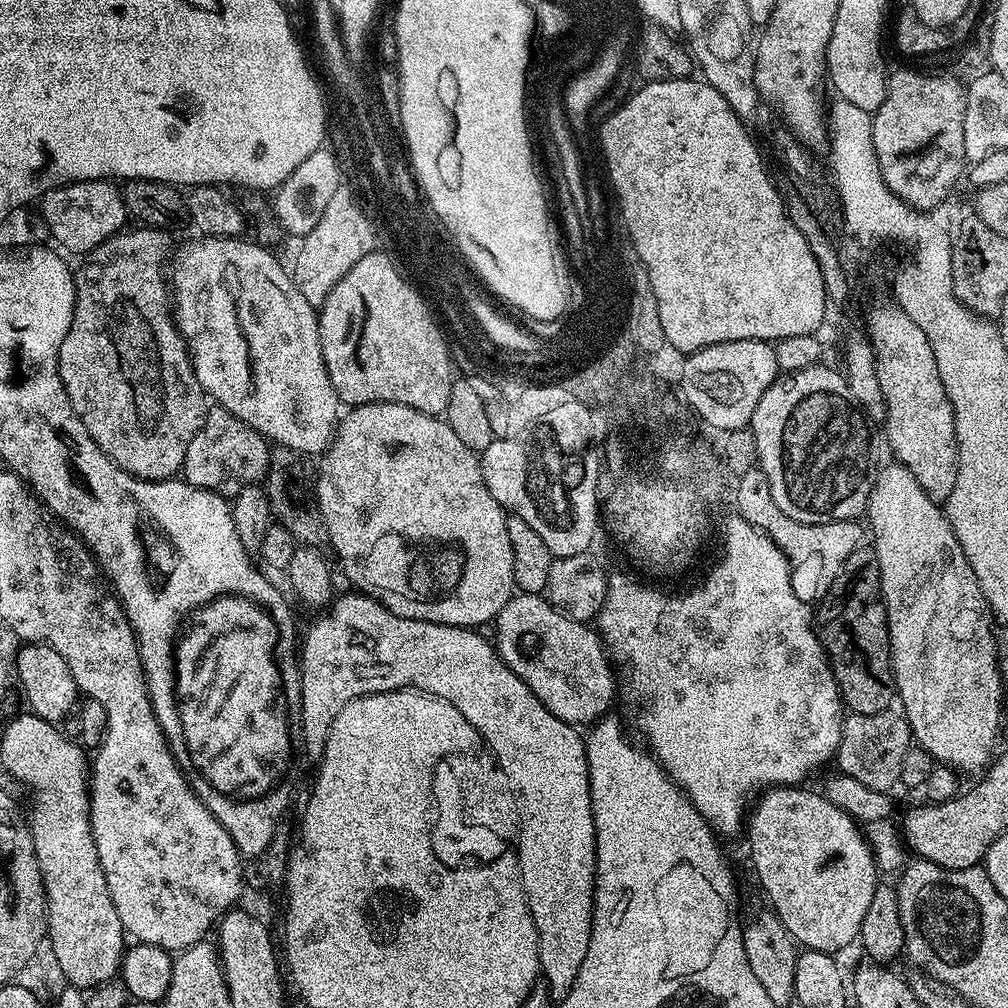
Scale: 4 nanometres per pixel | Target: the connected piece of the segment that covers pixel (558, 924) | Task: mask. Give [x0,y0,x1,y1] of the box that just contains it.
[298,590,596,1002]

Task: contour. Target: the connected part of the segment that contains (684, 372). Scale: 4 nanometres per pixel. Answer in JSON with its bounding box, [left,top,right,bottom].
[678,340,780,434]

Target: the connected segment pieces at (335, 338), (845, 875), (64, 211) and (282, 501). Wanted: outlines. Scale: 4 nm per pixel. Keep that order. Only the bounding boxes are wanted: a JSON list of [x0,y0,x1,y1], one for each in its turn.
[[318,256,453,416],[746,786,878,955],[39,180,130,254],[262,447,329,550]]

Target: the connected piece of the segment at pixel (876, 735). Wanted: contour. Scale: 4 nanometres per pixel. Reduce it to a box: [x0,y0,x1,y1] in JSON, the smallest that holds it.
[834,710,913,792]

